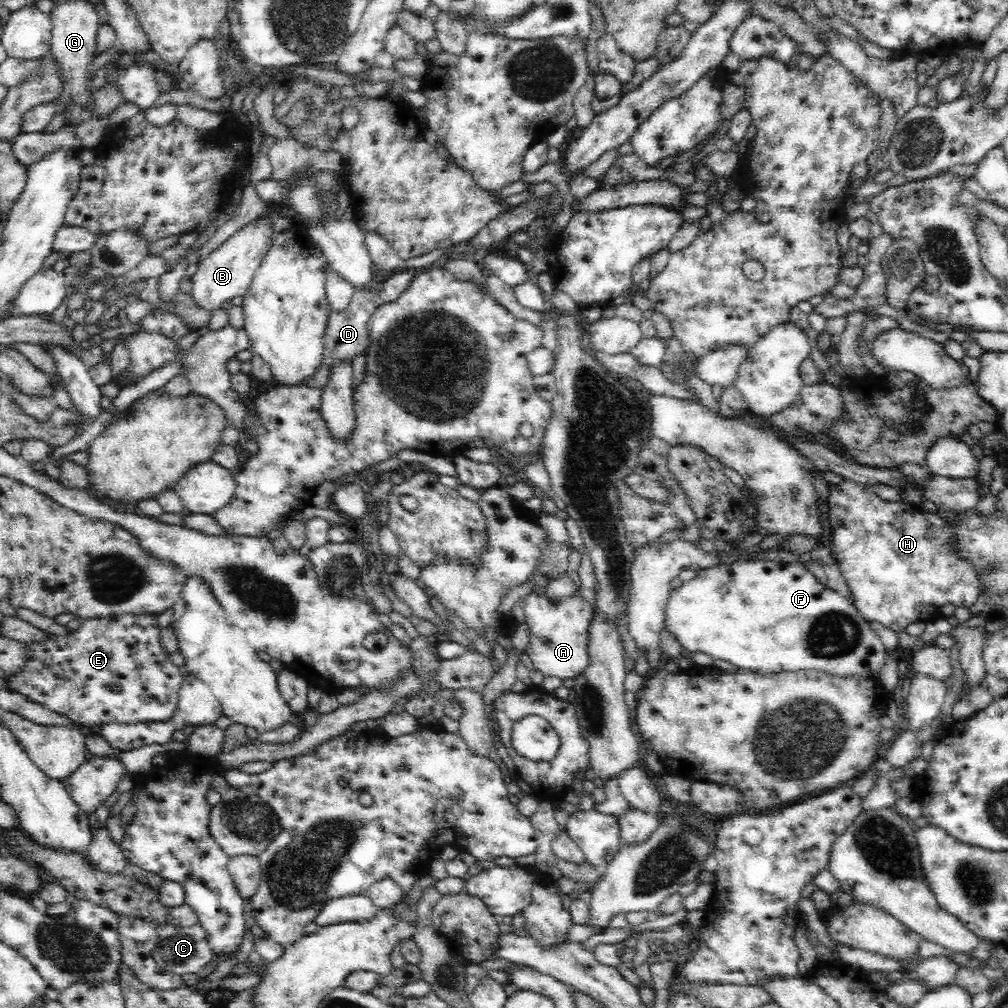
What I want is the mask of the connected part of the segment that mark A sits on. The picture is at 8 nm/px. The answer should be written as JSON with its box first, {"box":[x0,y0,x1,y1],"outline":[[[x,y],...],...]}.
{"box":[525,589,596,679],"outline":[[[539,589],[525,597],[525,620],[531,628],[531,643],[526,652],[534,668],[544,676],[576,679],[593,663],[589,640],[596,612],[577,594],[562,604],[552,604],[544,592],[545,589]]]}

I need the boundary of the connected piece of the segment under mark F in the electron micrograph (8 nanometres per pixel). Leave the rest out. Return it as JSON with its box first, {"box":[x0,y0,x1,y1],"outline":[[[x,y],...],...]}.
{"box":[665,558,884,674],"outline":[[[756,558],[748,562],[733,562],[732,564],[714,565],[707,569],[701,569],[697,575],[690,581],[684,582],[676,591],[672,591],[672,598],[668,602],[665,614],[665,623],[668,628],[677,636],[682,643],[686,653],[691,655],[695,652],[706,652],[710,654],[714,660],[728,660],[735,667],[748,668],[756,670],[760,673],[778,674],[779,672],[796,672],[798,670],[806,670],[808,668],[821,668],[828,672],[836,672],[837,674],[851,674],[858,672],[870,672],[876,674],[878,668],[884,662],[884,645],[882,639],[873,631],[872,624],[866,620],[860,613],[849,597],[836,592],[832,588],[828,588],[822,584],[817,576],[814,576],[804,565],[792,562],[784,562],[783,560],[766,560],[764,558]]]}

